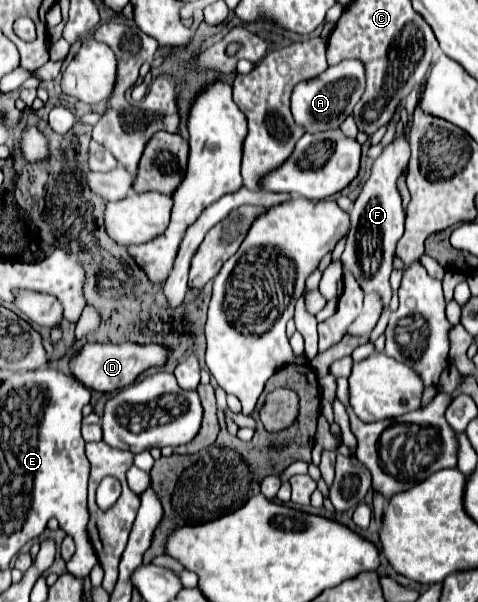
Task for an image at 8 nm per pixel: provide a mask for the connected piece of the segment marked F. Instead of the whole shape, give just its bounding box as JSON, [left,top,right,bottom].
[341,134,409,306]

